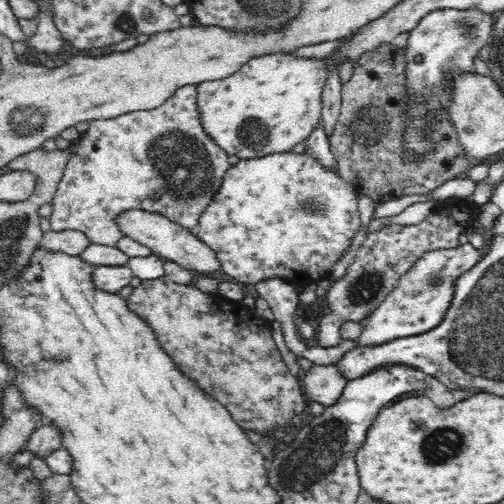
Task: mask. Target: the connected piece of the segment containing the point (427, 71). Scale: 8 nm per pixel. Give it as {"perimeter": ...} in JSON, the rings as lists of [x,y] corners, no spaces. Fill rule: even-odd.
{"perimeter":[[[438,9],[427,14],[414,30],[409,31],[405,53],[407,56],[406,76],[408,91],[418,95],[422,104],[408,110],[412,122],[408,124],[403,140],[406,148],[416,157],[424,155],[431,144],[420,128],[426,127],[425,120],[421,118],[425,111],[430,113],[433,109],[448,110],[452,94],[449,92],[450,76],[464,70],[474,71],[474,56],[478,56],[480,48],[489,44],[493,30],[494,18],[492,15],[482,13],[478,9]]]}

